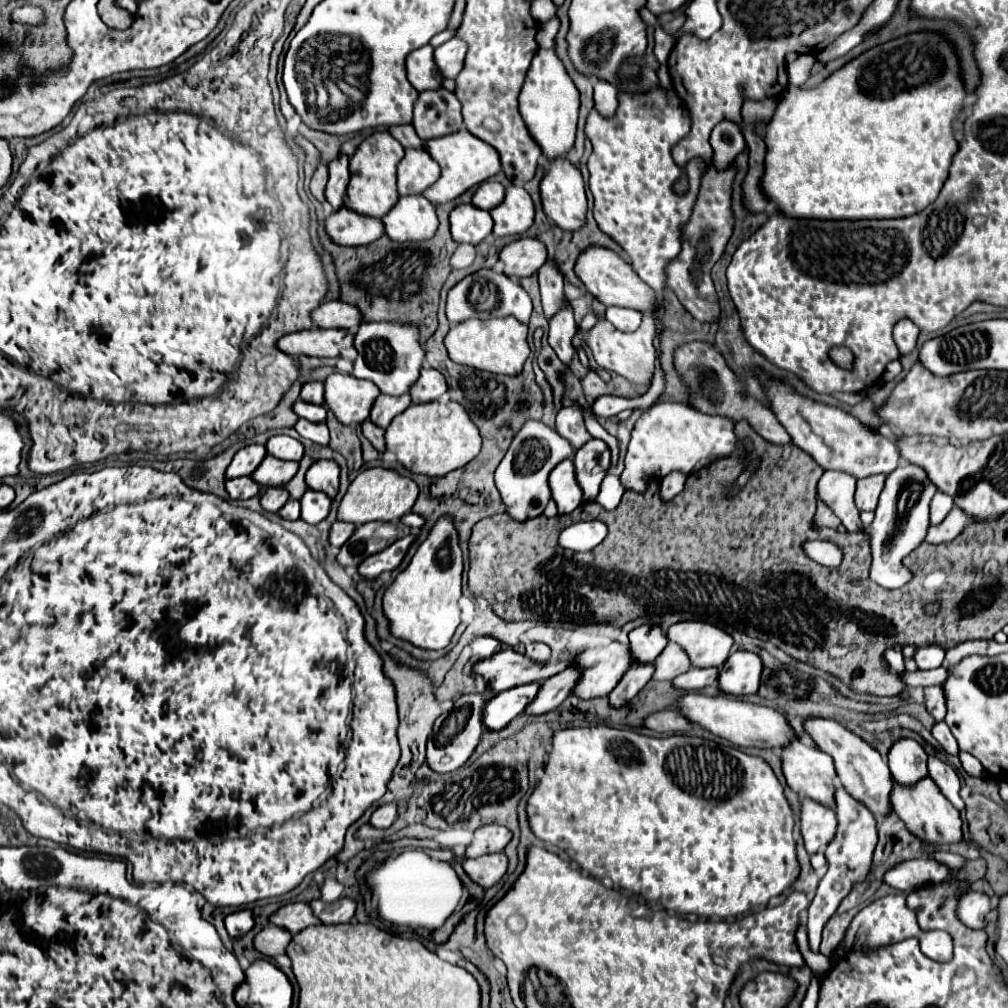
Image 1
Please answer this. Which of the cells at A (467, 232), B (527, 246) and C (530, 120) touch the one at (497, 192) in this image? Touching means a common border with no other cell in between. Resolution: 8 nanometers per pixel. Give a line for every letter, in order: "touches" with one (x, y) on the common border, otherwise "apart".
A: touches (480, 208)
B: apart
C: apart

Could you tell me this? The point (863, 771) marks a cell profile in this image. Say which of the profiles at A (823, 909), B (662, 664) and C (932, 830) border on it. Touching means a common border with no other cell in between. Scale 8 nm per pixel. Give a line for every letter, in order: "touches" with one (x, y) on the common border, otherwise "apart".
A: touches (856, 799)
B: apart
C: touches (889, 794)

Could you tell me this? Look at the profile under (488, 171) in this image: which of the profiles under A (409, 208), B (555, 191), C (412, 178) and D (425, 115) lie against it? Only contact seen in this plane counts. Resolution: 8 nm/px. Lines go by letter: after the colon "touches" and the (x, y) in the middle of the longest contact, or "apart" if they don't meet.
A: touches (428, 200)
B: apart
C: touches (438, 166)
D: touches (444, 135)

